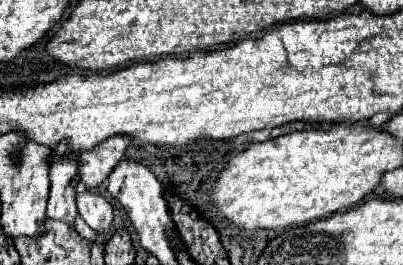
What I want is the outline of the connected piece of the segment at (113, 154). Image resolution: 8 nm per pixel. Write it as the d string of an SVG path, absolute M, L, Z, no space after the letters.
M112 136L104 142L100 142L96 148L82 152L78 156L78 172L80 172L80 182L92 190L100 186L112 168L124 158L126 148L130 146L132 138L128 136Z

